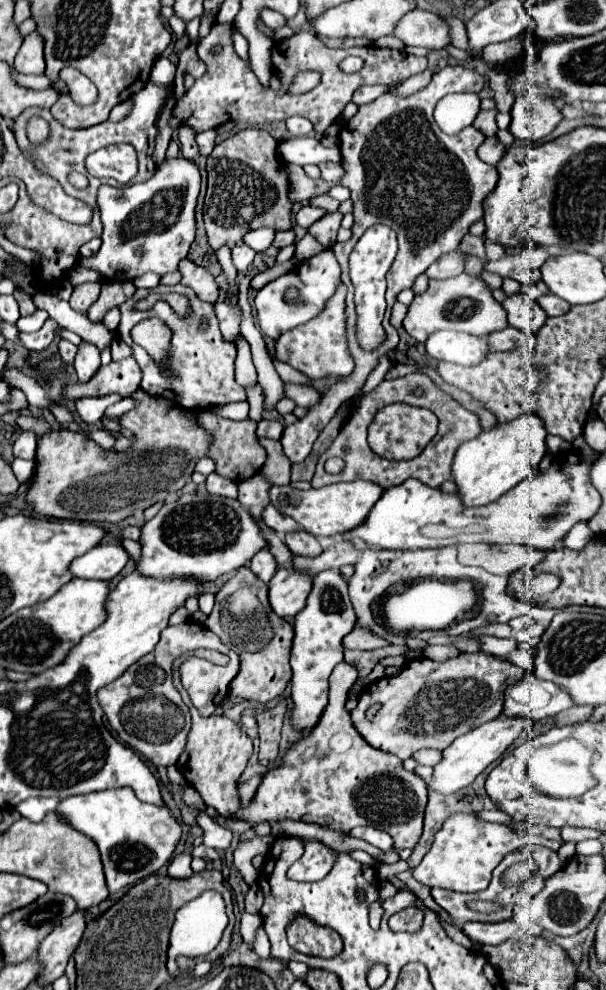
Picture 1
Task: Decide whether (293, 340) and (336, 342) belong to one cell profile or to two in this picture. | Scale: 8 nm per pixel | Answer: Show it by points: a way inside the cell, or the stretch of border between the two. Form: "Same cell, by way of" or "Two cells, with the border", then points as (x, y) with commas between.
Same cell, by way of (313, 352)

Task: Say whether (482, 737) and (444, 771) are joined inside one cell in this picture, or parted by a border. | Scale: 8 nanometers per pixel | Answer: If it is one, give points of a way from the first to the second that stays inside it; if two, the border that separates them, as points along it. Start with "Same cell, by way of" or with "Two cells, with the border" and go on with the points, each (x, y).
Same cell, by way of (453, 771)

